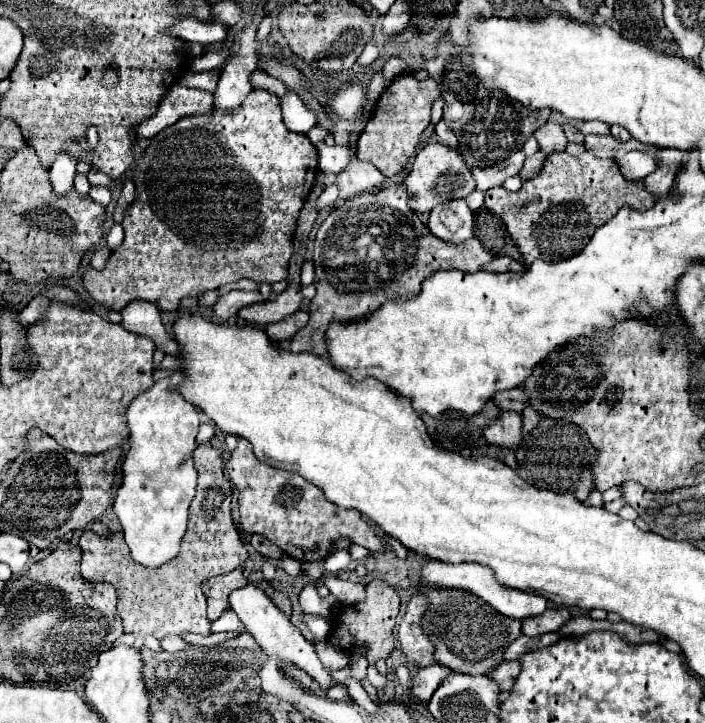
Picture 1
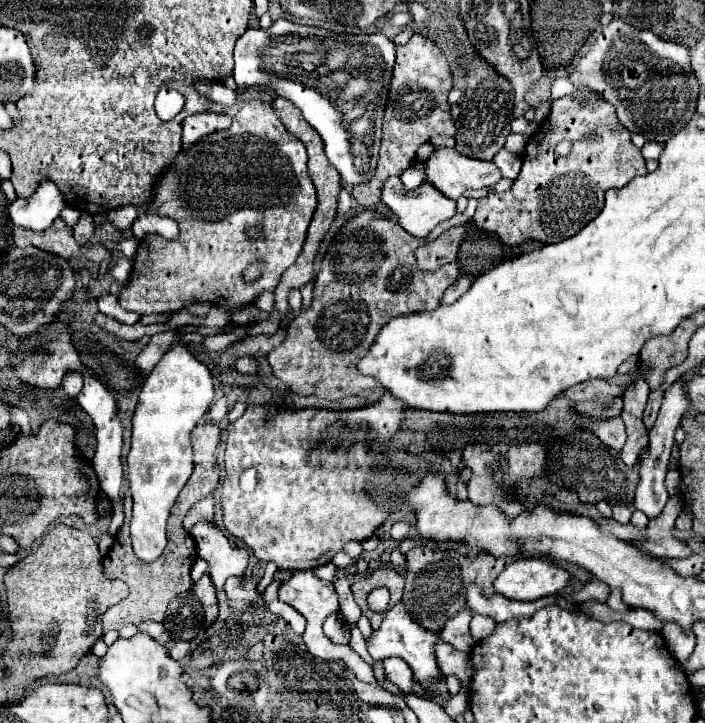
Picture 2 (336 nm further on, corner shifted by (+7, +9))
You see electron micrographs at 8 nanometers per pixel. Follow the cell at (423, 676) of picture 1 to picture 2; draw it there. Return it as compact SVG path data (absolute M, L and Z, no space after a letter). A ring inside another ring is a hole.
M384 659L384 669L386 669L386 677L388 677L402 693L410 693L410 691L412 691L414 675L412 675L412 669L408 667L406 661L402 661L402 659Z

